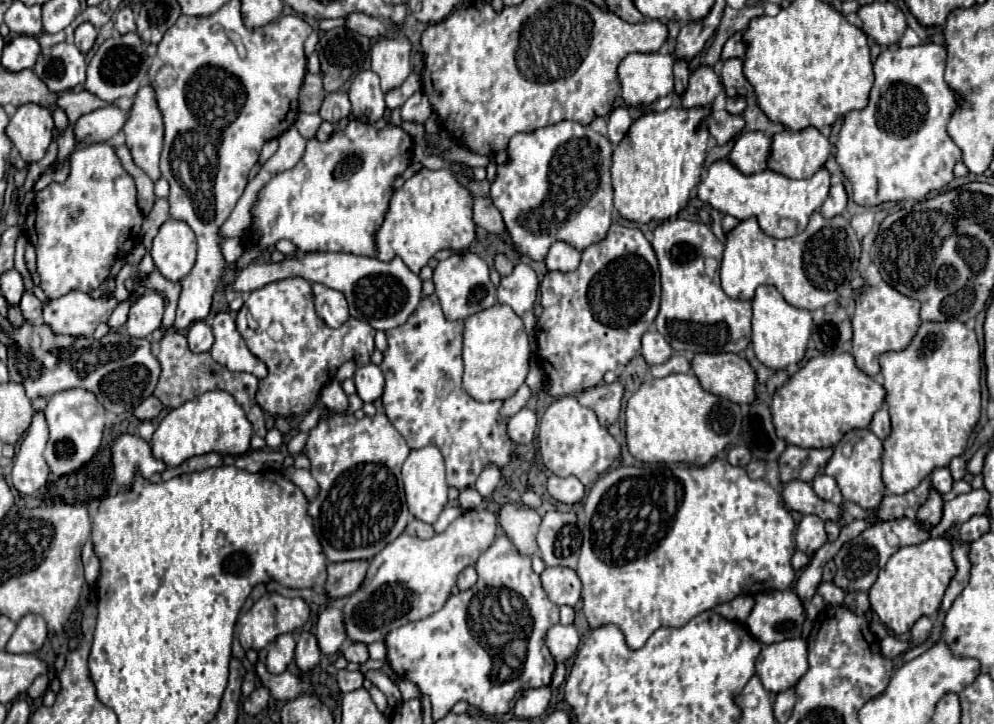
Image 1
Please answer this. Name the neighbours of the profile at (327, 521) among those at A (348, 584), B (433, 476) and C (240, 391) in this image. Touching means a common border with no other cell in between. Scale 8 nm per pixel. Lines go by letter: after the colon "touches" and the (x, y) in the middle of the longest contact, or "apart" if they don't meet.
A: touches (349, 561)
B: touches (403, 485)
C: apart

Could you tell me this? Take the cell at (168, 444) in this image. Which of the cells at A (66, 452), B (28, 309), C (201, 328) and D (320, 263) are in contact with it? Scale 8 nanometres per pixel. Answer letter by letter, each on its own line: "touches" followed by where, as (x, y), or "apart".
A: apart
B: apart
C: apart
D: apart

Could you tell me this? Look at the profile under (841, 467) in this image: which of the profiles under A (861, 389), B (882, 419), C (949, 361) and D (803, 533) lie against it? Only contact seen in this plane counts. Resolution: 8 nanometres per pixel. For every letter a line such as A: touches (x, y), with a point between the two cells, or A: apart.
A: touches (850, 431)
B: touches (875, 435)
C: touches (881, 467)
D: apart

